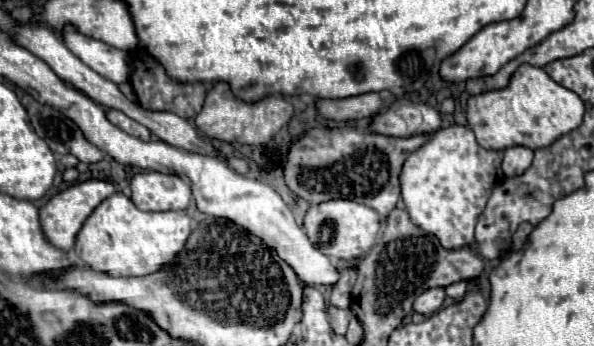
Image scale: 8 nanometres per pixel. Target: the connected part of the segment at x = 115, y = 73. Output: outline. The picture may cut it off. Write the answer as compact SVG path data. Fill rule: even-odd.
M65 24L61 28L61 40L75 56L79 56L79 60L83 60L83 64L87 64L103 78L115 84L127 82L127 52L81 34L73 24Z

